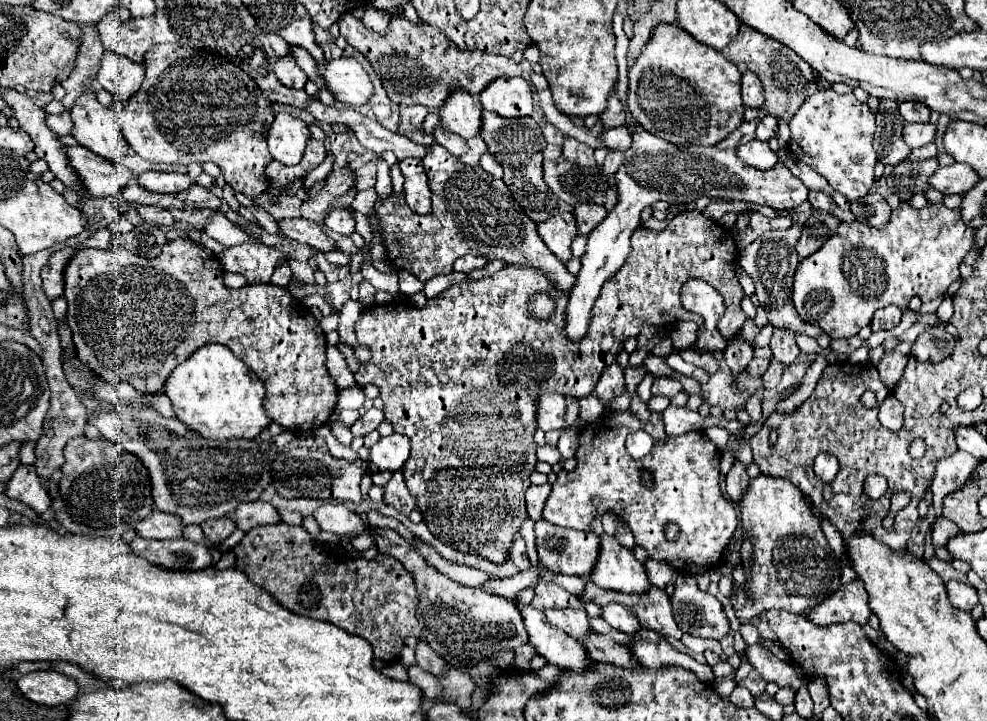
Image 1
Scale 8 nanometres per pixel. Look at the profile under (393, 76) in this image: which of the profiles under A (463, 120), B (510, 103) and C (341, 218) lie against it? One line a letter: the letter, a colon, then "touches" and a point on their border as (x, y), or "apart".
A: touches (463, 90)
B: touches (497, 79)
C: apart

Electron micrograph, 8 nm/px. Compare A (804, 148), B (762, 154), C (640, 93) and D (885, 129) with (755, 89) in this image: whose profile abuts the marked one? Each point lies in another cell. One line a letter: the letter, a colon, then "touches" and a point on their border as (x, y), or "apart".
A: apart
B: apart
C: touches (741, 93)
D: apart

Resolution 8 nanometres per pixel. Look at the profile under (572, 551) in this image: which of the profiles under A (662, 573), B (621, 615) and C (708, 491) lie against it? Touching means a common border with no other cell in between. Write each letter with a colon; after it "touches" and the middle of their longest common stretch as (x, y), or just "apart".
A: apart
B: apart
C: touches (565, 527)

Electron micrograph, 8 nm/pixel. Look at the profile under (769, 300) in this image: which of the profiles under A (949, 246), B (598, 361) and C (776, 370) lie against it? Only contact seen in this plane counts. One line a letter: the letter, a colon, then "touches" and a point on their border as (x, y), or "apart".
A: touches (794, 304)
B: touches (737, 258)
C: apart

